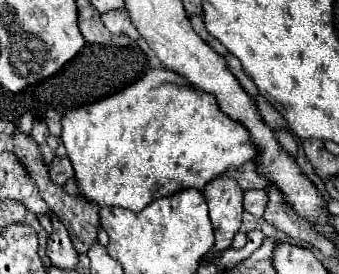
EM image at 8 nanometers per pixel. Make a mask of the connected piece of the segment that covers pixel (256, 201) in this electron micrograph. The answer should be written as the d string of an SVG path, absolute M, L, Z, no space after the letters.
M248 189L244 195L244 209L256 217L264 215L266 203L268 203L266 189Z

